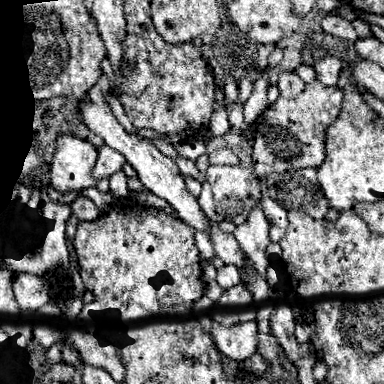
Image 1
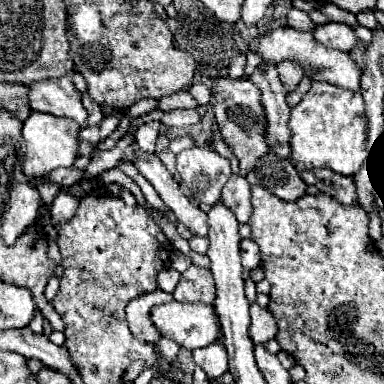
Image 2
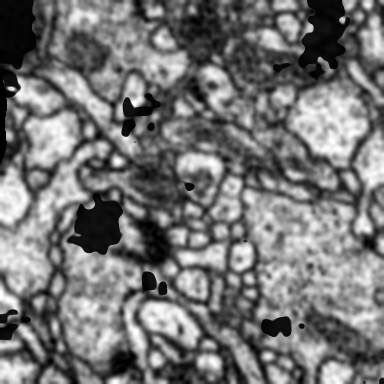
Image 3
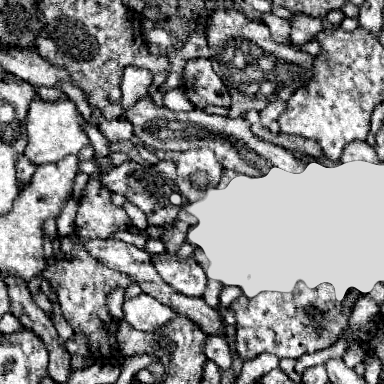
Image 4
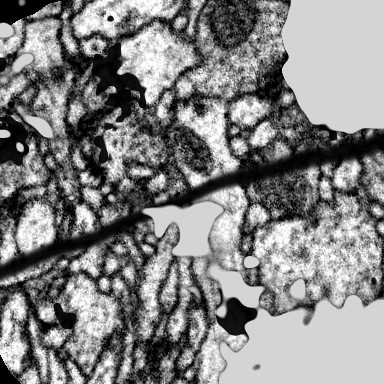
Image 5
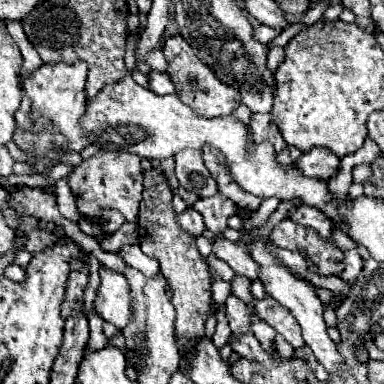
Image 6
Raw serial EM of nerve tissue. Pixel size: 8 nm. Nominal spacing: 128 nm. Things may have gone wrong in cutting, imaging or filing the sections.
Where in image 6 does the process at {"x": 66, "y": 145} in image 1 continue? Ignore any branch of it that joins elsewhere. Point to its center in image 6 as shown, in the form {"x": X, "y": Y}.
{"x": 57, "y": 90}

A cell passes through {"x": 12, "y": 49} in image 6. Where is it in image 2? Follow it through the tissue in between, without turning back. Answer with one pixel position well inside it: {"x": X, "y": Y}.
{"x": 7, "y": 204}

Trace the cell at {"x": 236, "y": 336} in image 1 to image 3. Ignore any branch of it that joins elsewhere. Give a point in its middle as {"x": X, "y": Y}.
{"x": 211, "y": 367}

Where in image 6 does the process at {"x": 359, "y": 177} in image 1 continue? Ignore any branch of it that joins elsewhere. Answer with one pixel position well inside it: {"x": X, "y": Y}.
{"x": 333, "y": 76}

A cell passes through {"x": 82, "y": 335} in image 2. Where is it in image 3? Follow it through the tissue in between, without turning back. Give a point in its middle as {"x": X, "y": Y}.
{"x": 99, "y": 278}

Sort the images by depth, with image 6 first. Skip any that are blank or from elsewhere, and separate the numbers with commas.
6, 5, 4, 3, 2, 1

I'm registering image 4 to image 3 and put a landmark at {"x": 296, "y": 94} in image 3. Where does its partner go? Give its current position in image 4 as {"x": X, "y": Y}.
{"x": 296, "y": 94}

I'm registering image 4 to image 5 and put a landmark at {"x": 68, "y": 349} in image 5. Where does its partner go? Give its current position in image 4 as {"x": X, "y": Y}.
{"x": 283, "y": 349}

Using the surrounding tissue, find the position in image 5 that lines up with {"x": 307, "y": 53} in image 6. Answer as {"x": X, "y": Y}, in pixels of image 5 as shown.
{"x": 332, "y": 209}

